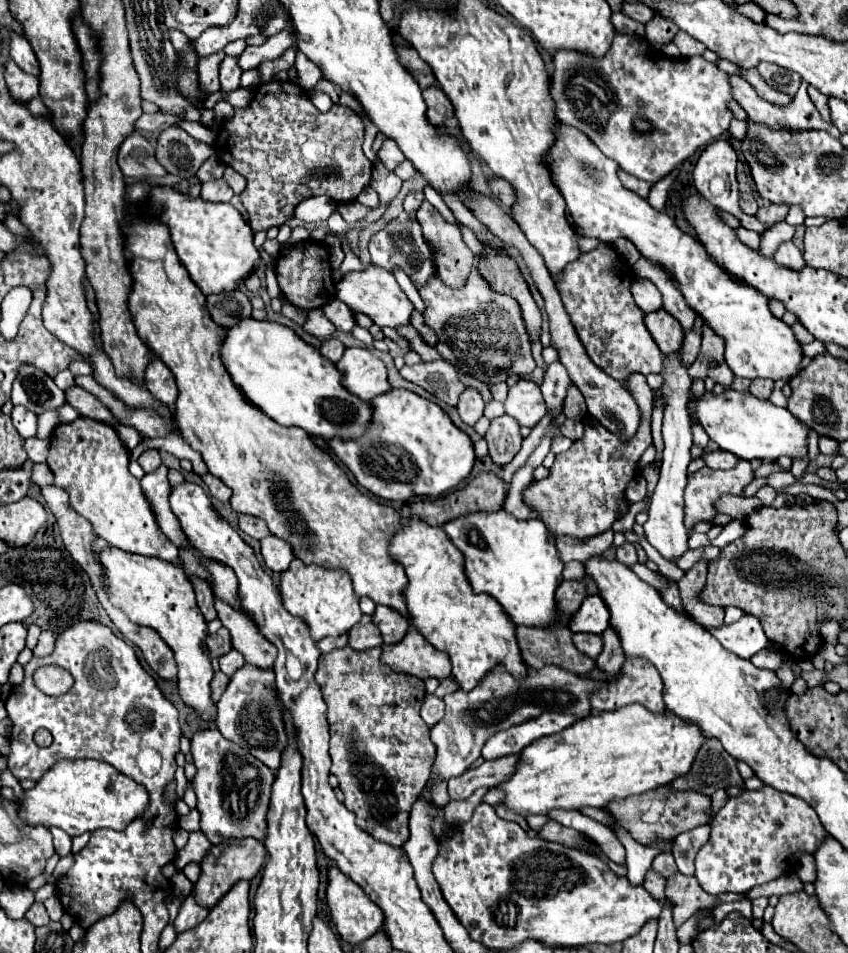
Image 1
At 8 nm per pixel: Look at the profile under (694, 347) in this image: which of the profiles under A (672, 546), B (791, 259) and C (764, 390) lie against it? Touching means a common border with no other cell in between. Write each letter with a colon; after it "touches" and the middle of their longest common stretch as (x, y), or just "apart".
A: touches (682, 360)
B: apart
C: apart

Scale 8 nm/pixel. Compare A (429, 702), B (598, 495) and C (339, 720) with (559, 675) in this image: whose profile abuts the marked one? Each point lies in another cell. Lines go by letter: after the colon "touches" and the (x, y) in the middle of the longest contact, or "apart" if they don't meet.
A: touches (443, 712)
B: apart
C: touches (435, 749)

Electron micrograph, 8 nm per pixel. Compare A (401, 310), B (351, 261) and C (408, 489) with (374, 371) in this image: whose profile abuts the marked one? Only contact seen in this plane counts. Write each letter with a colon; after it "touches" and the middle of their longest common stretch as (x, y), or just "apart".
A: apart
B: apart
C: touches (381, 394)

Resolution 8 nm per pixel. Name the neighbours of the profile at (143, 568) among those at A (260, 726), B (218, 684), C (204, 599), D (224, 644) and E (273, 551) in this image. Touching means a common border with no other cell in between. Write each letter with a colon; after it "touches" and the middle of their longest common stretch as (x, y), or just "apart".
A: touches (215, 712)
B: touches (210, 690)
C: touches (196, 600)
D: touches (206, 646)
E: apart

